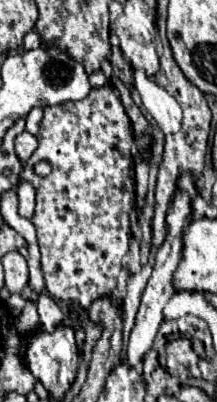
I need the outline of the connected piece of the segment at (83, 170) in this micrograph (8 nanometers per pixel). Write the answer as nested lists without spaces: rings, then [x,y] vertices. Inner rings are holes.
[[[111,82],[99,88],[91,88],[89,96],[79,102],[65,102],[43,110],[39,132],[35,134],[39,146],[33,156],[25,162],[21,172],[23,180],[35,188],[35,214],[31,218],[39,246],[41,246],[41,268],[45,278],[45,290],[61,302],[67,302],[75,310],[89,310],[99,298],[111,296],[117,288],[117,276],[123,266],[123,256],[129,252],[131,242],[131,210],[133,210],[133,146],[135,136],[131,120],[119,100],[119,92]],[[47,160],[51,174],[41,178],[33,174],[33,164]]]

